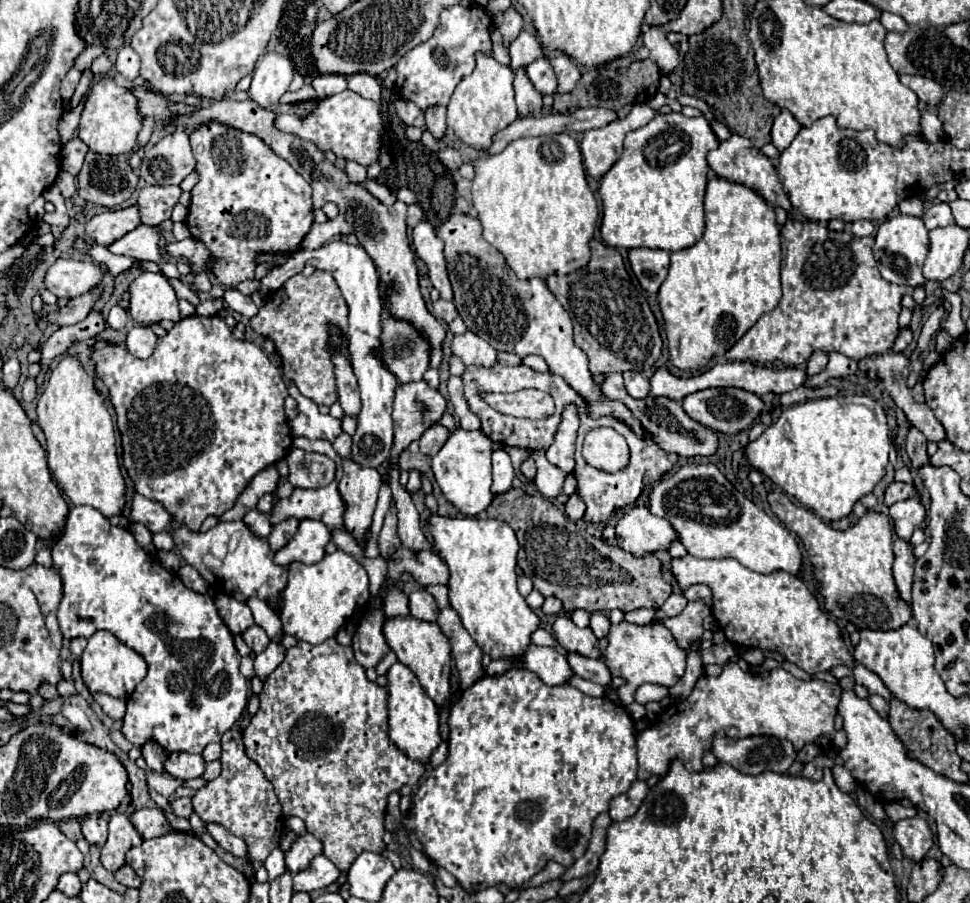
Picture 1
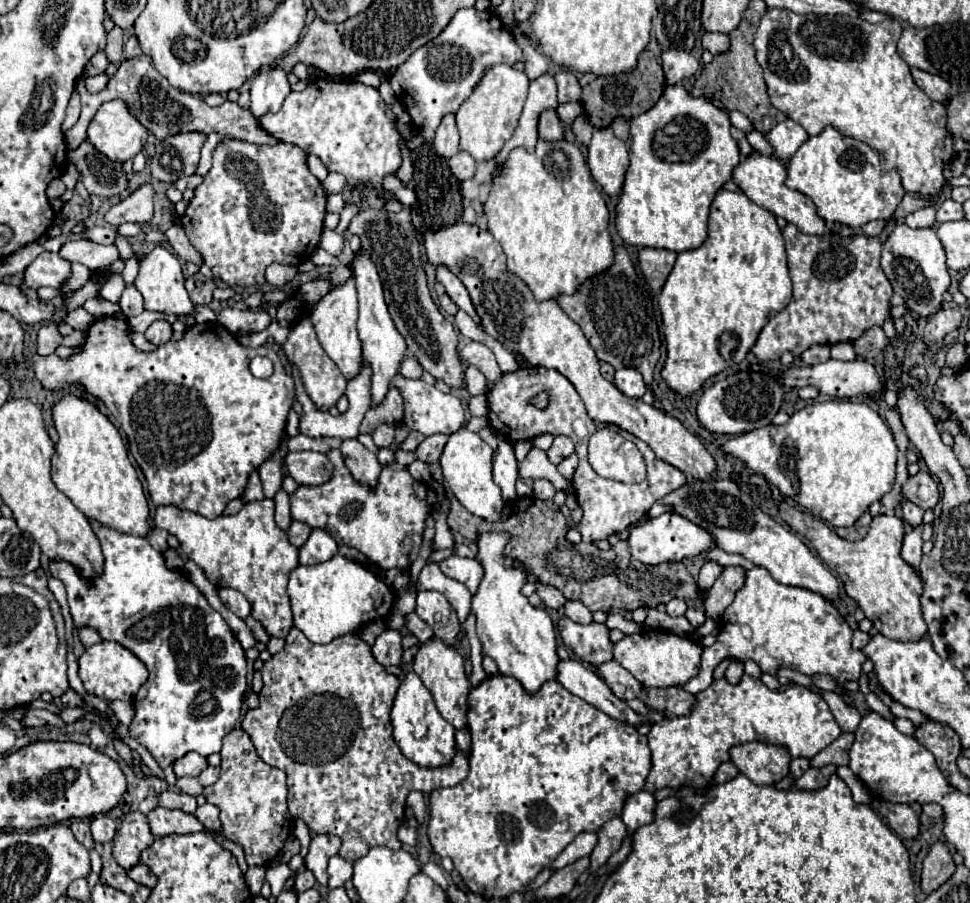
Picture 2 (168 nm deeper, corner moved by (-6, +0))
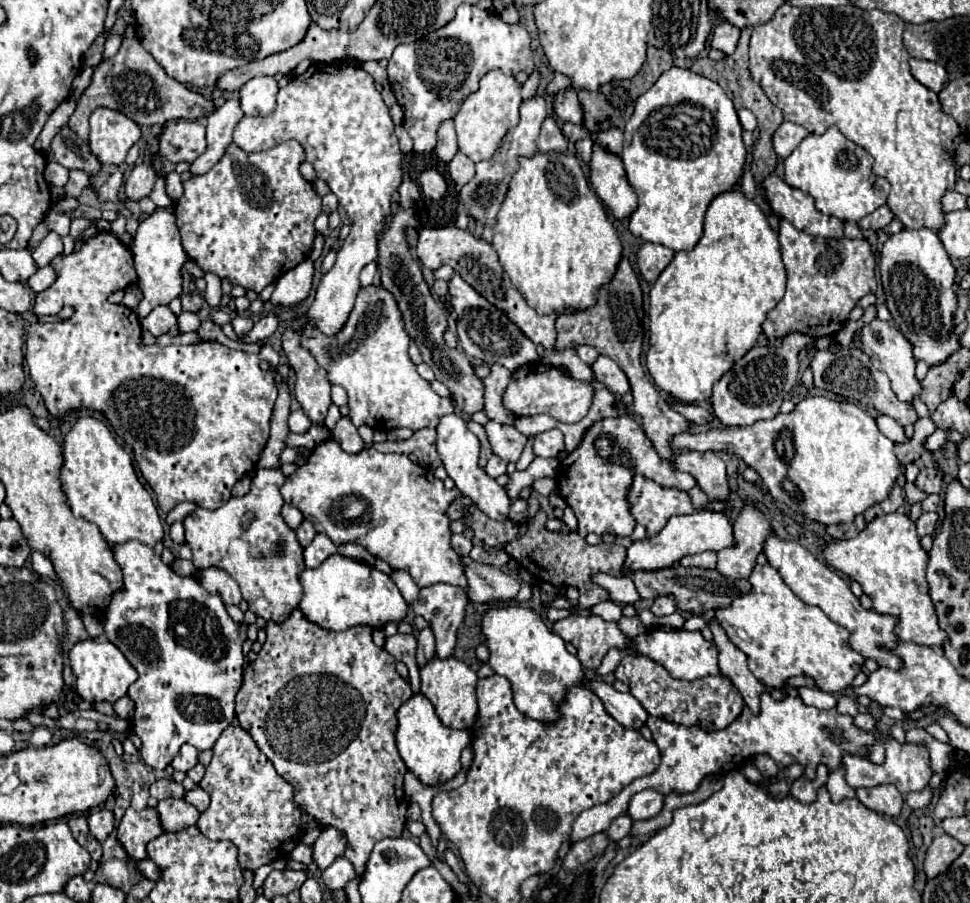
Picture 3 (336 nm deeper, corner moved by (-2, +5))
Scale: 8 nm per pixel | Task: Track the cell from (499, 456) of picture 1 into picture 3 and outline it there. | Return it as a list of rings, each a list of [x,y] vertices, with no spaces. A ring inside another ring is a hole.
[[[494,454],[494,456],[488,460],[488,464],[486,464],[486,474],[488,474],[490,478],[498,478],[498,476],[506,474],[506,462],[504,462],[500,456]]]

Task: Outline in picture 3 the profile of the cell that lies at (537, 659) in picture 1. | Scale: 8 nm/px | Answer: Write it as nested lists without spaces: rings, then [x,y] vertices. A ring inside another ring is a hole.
[[[586,680],[584,686],[592,688],[592,692],[596,692],[600,700],[604,700],[604,708],[608,710],[608,714],[616,718],[622,726],[640,730],[646,724],[648,712],[632,694],[616,692],[610,684],[598,682],[598,680]]]

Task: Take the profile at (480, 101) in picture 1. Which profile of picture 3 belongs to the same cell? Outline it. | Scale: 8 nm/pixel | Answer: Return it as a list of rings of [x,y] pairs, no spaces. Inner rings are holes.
[[[500,70],[488,72],[480,80],[478,92],[470,94],[464,100],[460,112],[454,116],[454,126],[456,126],[456,134],[458,134],[460,152],[466,154],[472,162],[490,160],[494,156],[502,136],[518,124],[520,104],[522,104],[522,98],[520,98],[520,88],[516,84],[516,78],[514,76],[504,76]]]

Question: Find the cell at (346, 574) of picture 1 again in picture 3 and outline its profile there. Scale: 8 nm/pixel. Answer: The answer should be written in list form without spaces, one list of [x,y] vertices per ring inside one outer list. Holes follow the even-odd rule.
[[[332,554],[326,562],[320,564],[320,568],[306,568],[300,574],[300,582],[304,586],[300,610],[308,620],[328,630],[338,632],[358,624],[384,628],[388,622],[402,622],[408,612],[408,604],[404,602],[398,586],[392,582],[388,574],[340,554]]]

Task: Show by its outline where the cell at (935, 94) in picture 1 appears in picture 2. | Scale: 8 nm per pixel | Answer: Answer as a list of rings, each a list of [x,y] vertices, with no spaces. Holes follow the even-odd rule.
[[[912,69],[912,77],[916,81],[916,85],[932,99],[932,101],[946,101],[950,97],[950,85],[948,81],[944,81],[938,75],[932,73],[924,73],[920,69]]]

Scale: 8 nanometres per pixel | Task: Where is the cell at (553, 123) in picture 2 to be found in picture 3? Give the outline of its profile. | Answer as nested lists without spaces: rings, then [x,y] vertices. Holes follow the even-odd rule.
[[[546,118],[544,124],[542,124],[542,132],[540,132],[540,138],[538,138],[538,152],[566,152],[568,148],[568,140],[564,138],[562,130],[558,128],[556,120],[552,118]]]

